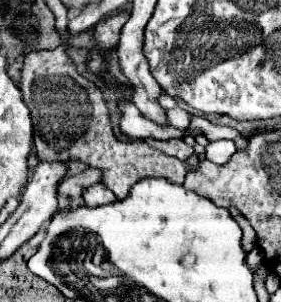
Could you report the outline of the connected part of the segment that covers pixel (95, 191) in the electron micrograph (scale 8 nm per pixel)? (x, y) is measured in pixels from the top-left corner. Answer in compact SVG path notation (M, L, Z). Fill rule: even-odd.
M103 183L99 185L91 185L87 191L85 191L85 201L89 207L97 207L97 205L107 205L107 203L113 203L113 201L119 201L111 189L105 189Z

